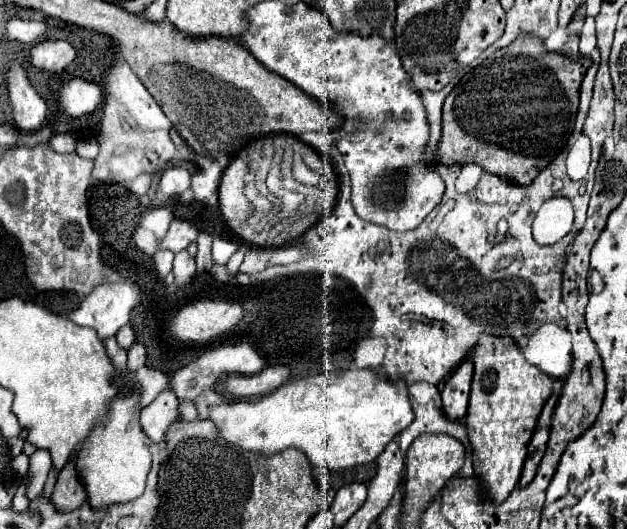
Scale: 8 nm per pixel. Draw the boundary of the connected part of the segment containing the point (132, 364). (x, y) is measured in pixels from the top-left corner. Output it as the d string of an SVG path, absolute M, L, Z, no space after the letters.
M133 344L127 352L127 368L129 370L139 370L141 366L145 366L145 360L147 360L147 354L145 354L145 348L141 344Z

